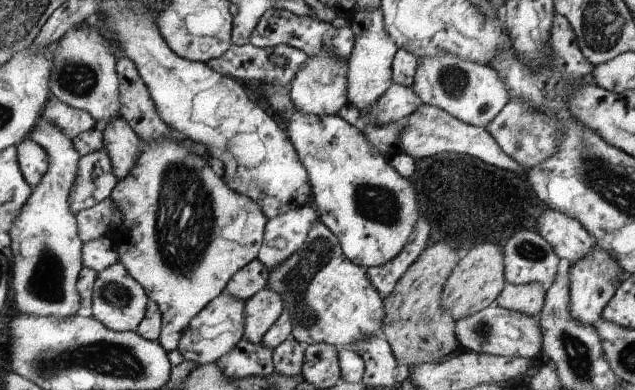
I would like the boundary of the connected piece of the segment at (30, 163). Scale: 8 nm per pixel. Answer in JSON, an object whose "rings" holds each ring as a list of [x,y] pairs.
{"rings":[[[32,138],[24,139],[18,148],[18,158],[26,180],[36,188],[50,170],[50,154]]]}

